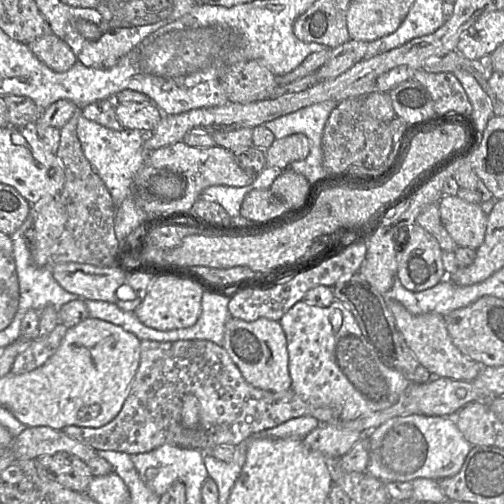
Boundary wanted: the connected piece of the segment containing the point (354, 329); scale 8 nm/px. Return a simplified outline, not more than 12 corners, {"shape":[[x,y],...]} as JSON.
{"shape":[[299,301],[278,322],[291,389],[340,421],[411,385],[353,314]]}

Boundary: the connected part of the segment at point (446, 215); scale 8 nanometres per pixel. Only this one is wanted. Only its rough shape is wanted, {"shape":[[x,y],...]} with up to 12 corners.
{"shape":[[442,196],[440,219],[458,247],[478,249],[487,214]]}

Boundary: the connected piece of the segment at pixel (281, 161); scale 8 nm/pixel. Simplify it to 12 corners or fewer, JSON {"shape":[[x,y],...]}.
{"shape":[[304,134],[276,139],[265,150],[266,167],[285,170],[310,153]]}

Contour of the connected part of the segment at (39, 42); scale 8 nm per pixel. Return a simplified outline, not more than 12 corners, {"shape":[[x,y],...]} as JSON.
{"shape":[[53,33],[26,44],[55,72],[77,61],[70,46]]}

